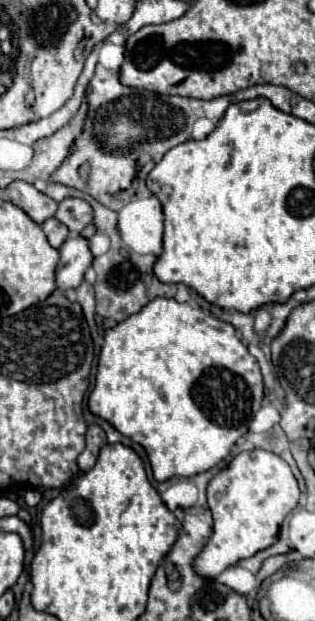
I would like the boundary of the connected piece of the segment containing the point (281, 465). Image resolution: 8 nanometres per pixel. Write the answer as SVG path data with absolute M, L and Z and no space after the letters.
M264 449L242 451L236 455L234 461L208 485L208 505L214 515L214 533L194 561L196 573L206 579L214 579L226 567L236 565L240 559L252 557L256 551L276 543L280 525L298 505L298 499L298 481L284 459Z

